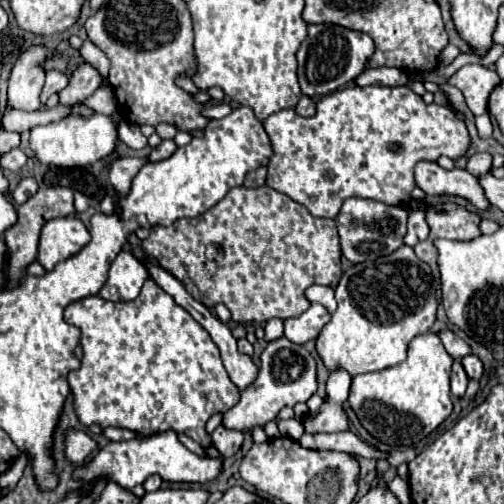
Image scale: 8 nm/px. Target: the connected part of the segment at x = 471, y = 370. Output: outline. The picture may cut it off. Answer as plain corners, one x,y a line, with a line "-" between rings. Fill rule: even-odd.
475,355
463,357
463,367
465,367
469,379
475,379
475,381
481,379
481,375
483,375
483,363
481,363
479,357
475,357

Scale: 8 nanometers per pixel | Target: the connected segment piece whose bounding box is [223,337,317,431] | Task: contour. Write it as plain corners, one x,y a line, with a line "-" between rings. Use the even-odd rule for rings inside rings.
285,337
271,341
261,353
261,367
257,379
241,391
239,403
223,415
223,425
237,431
253,429
255,425
265,425
275,419
279,409
293,407
295,403
305,403
317,391
317,361
301,345
293,345

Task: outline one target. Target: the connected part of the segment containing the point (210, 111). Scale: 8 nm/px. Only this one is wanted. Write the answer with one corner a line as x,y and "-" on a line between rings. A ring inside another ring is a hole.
215,105
215,107
207,107
202,111
202,114
209,119
221,119
225,115
231,113
229,105

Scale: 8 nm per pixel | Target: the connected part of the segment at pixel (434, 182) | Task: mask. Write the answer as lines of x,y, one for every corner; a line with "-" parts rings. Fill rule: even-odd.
419,161
415,167
415,181
427,195
457,195
481,211
491,209
491,203
487,201
477,177
465,169
445,171
437,163

